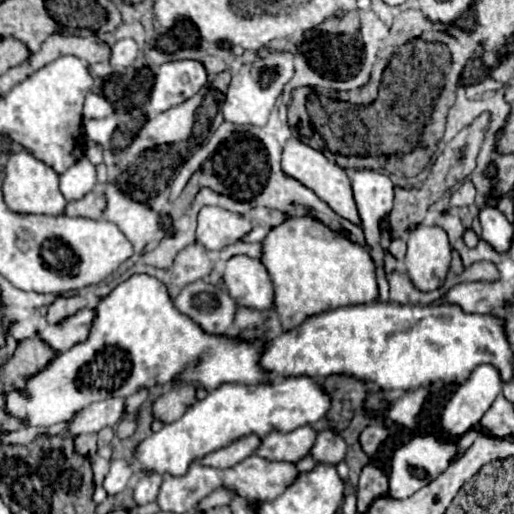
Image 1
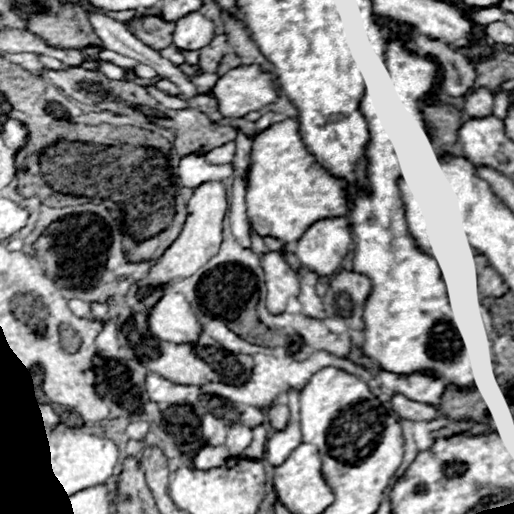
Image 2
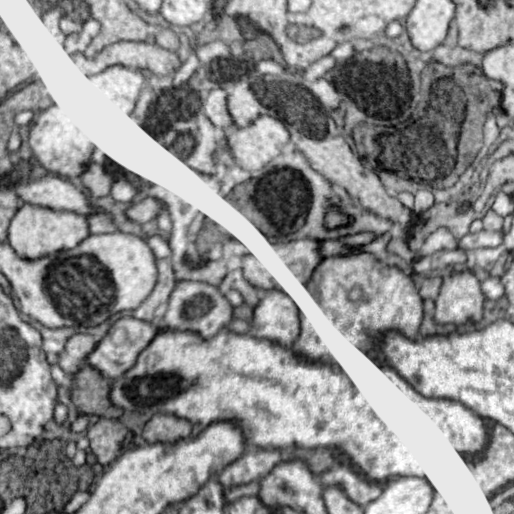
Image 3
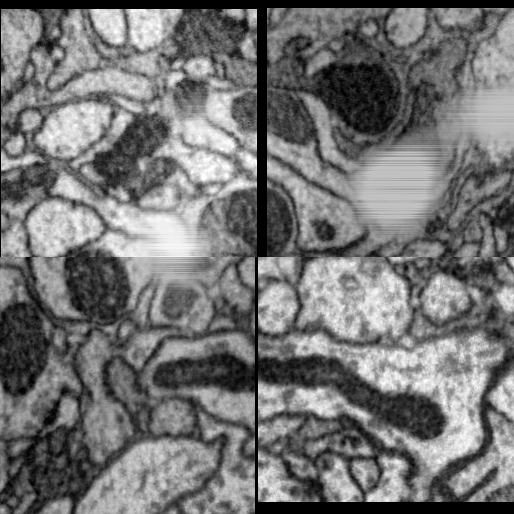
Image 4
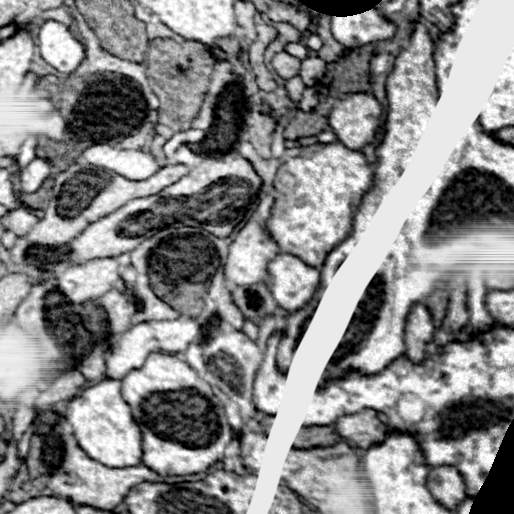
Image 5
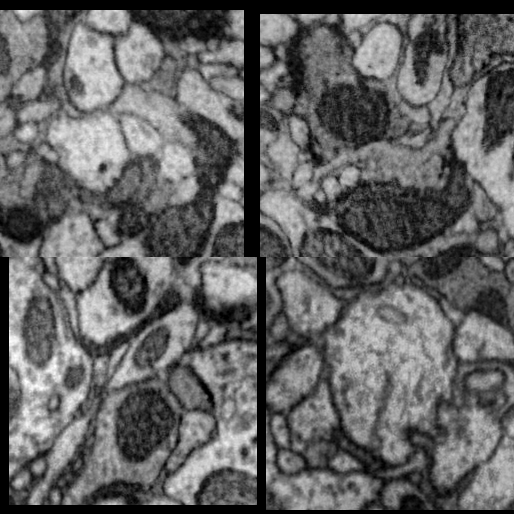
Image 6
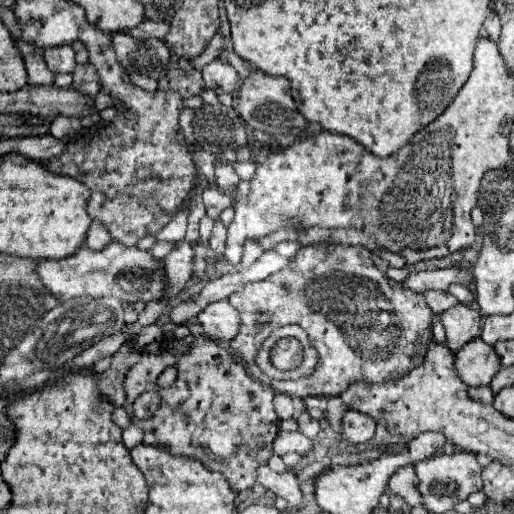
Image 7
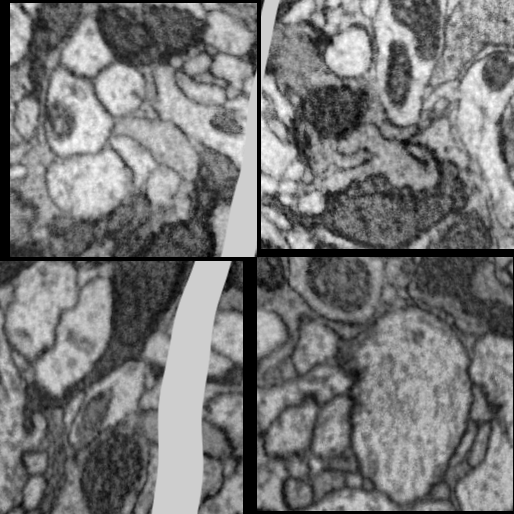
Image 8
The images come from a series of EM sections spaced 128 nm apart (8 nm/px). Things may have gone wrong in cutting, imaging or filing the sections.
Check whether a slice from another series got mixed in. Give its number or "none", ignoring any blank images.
7

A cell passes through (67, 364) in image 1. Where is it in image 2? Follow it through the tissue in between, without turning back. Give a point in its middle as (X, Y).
(412, 328)

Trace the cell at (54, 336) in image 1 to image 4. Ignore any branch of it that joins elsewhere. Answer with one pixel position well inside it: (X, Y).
(136, 344)

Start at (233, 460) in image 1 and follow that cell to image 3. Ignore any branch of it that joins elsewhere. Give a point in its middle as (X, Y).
(255, 464)

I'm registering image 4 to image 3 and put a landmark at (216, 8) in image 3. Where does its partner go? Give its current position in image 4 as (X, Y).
(182, 22)

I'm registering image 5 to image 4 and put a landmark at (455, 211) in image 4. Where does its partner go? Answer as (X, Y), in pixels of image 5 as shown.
(248, 74)

